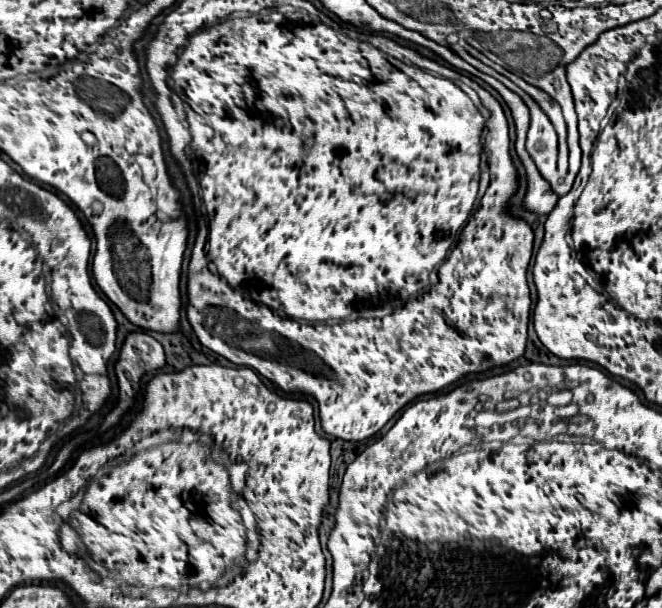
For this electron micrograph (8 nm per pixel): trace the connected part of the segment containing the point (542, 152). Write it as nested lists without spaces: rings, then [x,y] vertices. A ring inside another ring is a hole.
[[[517,86],[517,94],[525,98],[525,104],[531,112],[531,128],[527,134],[527,152],[533,158],[537,168],[557,168],[557,134],[553,130],[553,124],[545,116],[545,112],[539,108],[539,104],[525,94]]]

